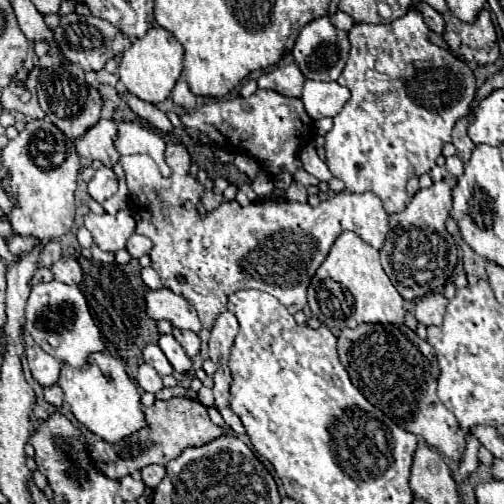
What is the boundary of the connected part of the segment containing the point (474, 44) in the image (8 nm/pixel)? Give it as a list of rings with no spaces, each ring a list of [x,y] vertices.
[[[481,10],[479,18],[473,24],[465,24],[455,16],[445,16],[445,22],[447,28],[443,38],[461,60],[475,62],[479,66],[493,64],[497,60],[497,34],[487,10]]]

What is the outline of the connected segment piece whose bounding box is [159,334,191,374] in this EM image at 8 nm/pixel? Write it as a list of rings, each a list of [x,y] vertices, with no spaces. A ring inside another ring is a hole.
[[[165,334],[159,338],[159,346],[161,350],[165,352],[167,360],[171,362],[171,366],[181,372],[181,374],[187,374],[191,370],[191,358],[185,354],[185,350],[181,348],[181,344],[171,336],[171,334]]]

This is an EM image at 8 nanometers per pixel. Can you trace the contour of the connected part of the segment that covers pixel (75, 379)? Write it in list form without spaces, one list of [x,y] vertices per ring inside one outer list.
[[[91,354],[89,362],[81,368],[63,364],[59,386],[79,424],[109,444],[117,444],[121,438],[127,438],[129,434],[135,434],[137,430],[149,426],[141,410],[141,396],[135,382],[127,376],[123,362],[109,354]]]

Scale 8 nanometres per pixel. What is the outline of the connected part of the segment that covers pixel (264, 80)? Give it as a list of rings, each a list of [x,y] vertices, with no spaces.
[[[289,64],[289,66],[279,66],[271,72],[261,74],[257,84],[259,84],[259,88],[277,90],[283,96],[299,98],[303,84],[305,84],[305,76],[301,74],[301,70],[297,70],[297,64]]]

